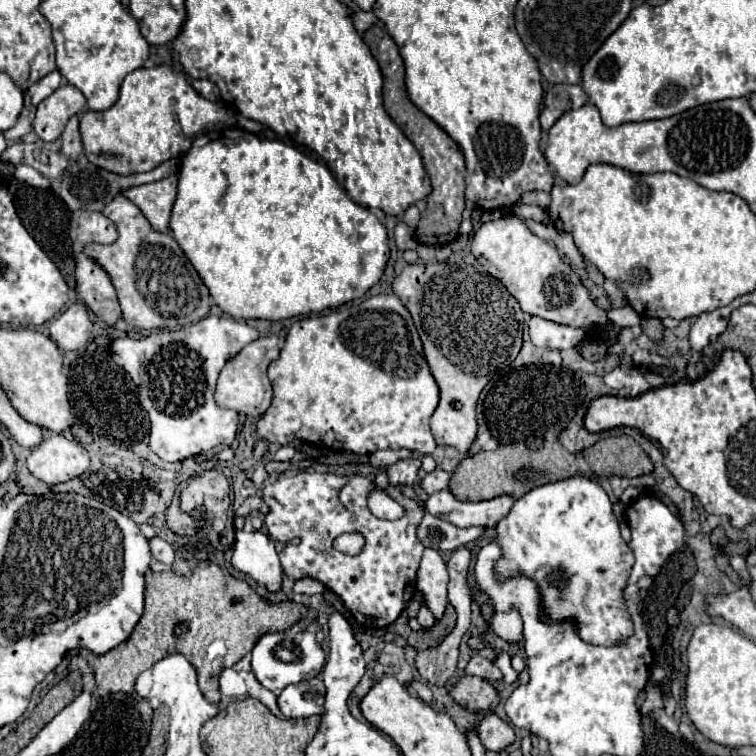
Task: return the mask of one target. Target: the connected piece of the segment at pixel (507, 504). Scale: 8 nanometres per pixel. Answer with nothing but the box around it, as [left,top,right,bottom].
[427,490,513,528]

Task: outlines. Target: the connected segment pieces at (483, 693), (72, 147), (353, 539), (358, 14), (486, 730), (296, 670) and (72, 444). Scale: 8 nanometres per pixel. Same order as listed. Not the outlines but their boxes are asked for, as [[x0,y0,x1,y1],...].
[[451,676,497,712],[61,116,83,160],[333,534,365,554],[353,10,377,34],[477,716,515,754],[251,632,325,692],[27,434,89,486]]

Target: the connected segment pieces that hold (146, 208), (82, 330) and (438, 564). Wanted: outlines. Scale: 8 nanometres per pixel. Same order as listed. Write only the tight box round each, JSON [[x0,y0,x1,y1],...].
[[123,174,177,232],[49,304,93,350],[417,548,447,620]]

